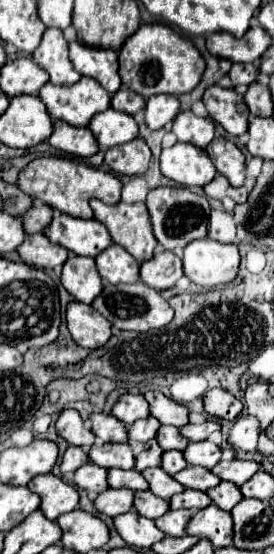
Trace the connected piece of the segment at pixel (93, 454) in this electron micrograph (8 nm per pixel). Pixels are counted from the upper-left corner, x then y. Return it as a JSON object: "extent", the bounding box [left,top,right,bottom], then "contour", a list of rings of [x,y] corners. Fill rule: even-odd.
{"extent":[87,443,135,469],"contour":[[[105,443],[101,447],[93,445],[87,455],[95,465],[105,469],[111,469],[111,467],[133,469],[135,467],[135,457],[129,443]]]}

